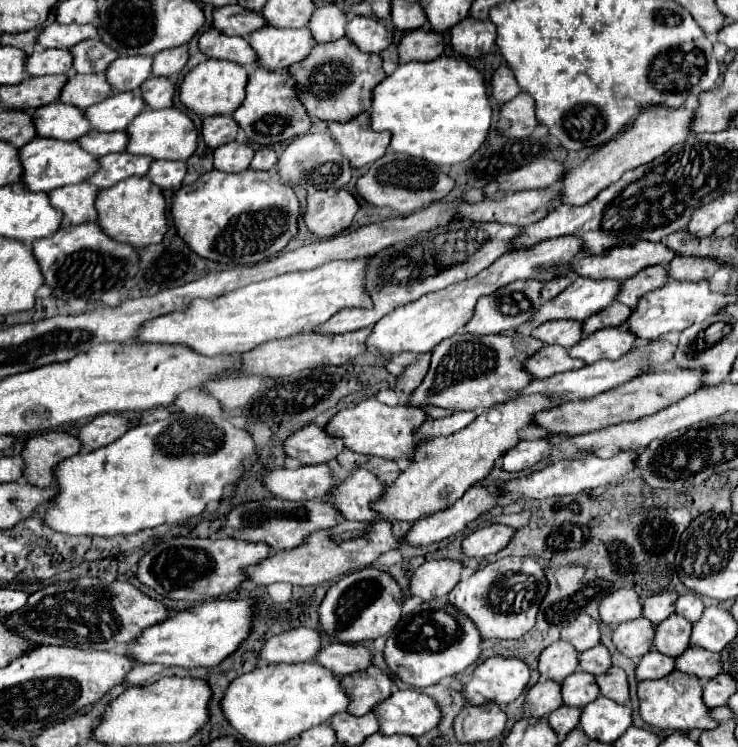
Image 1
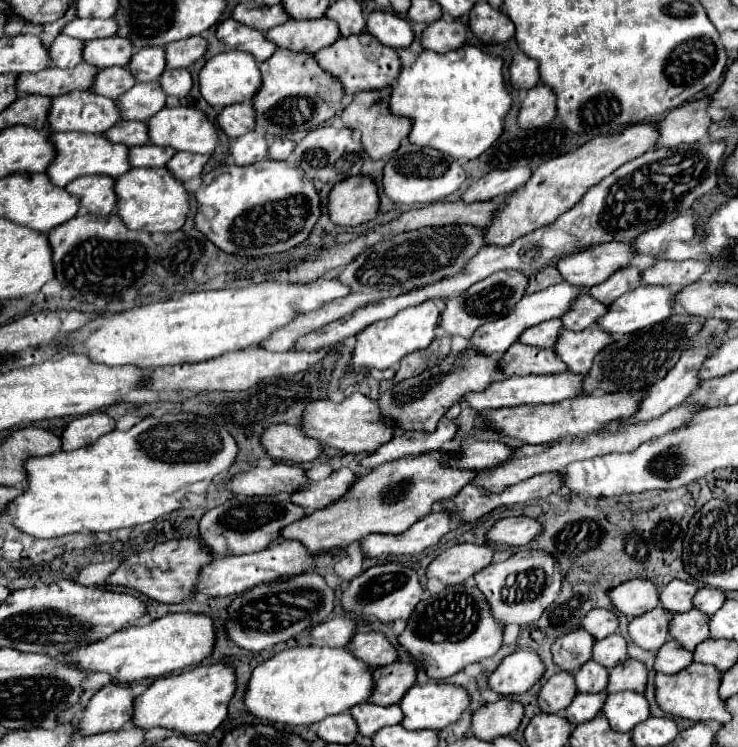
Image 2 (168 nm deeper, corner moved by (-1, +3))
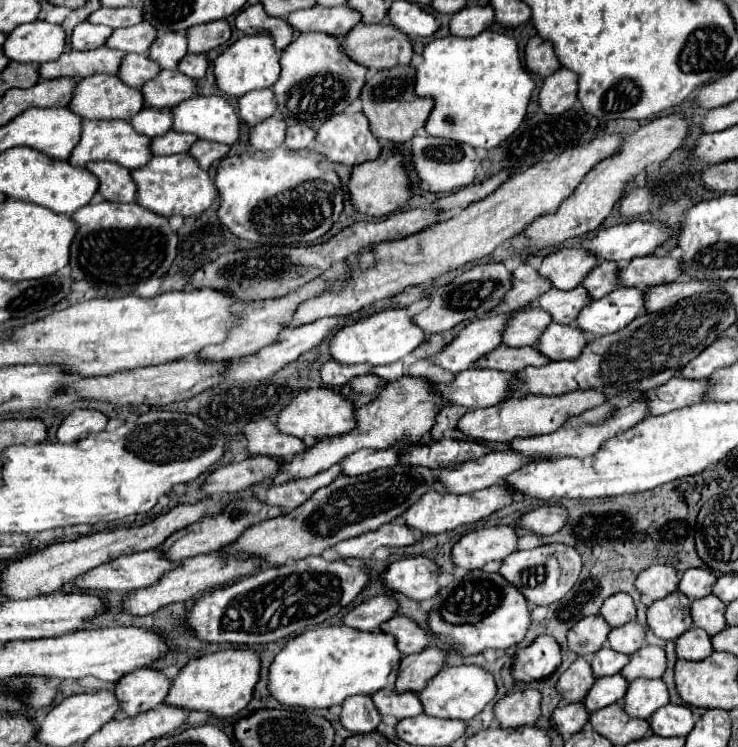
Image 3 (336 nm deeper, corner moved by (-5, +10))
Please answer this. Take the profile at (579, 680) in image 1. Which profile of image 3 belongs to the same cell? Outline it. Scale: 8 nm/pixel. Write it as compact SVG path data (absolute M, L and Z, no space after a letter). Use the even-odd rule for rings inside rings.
M601 647L595 657L593 657L593 673L597 677L603 677L603 675L613 675L613 673L619 673L625 665L629 663L629 655L625 653L617 653L613 651L611 647Z

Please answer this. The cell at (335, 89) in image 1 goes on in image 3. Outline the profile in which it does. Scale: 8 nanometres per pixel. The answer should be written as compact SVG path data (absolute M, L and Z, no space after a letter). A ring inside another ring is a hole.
M359 23L341 45L353 61L371 69L389 69L393 65L409 65L413 45L409 35L395 25L367 25Z

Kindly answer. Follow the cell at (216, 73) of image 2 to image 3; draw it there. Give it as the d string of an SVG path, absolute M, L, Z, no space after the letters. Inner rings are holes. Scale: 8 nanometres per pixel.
M267 33L259 35L245 35L229 45L217 59L215 59L215 79L221 91L233 97L243 97L249 91L271 87L281 73L279 65L279 51L275 49L275 41Z

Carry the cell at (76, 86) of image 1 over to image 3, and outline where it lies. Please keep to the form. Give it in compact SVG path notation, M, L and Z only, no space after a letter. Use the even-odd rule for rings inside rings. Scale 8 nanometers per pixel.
M129 53L129 55L123 59L119 77L121 77L121 81L125 81L127 85L133 85L133 87L139 89L143 83L147 83L149 79L157 77L159 71L161 71L159 63L153 61L151 57L147 57L147 55L137 55L137 53Z

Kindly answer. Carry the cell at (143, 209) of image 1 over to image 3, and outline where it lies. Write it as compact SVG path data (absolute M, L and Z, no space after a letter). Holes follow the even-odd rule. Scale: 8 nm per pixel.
M189 153L169 155L169 157L153 157L145 167L139 167L131 171L133 181L137 183L137 203L153 209L157 215L171 217L171 215L199 215L211 207L211 203L217 199L217 187L209 173L199 167L197 159L193 159Z

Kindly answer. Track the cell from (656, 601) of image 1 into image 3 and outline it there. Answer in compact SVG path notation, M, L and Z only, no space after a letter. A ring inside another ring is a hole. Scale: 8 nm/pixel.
M693 567L683 573L679 591L685 593L689 599L701 599L701 597L711 595L715 581L717 581L715 571L711 571L707 567Z

